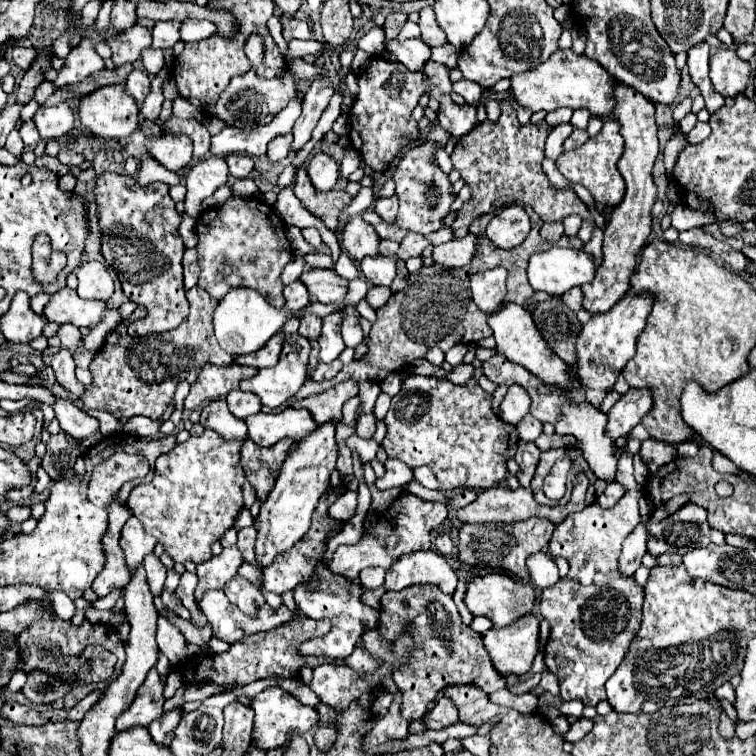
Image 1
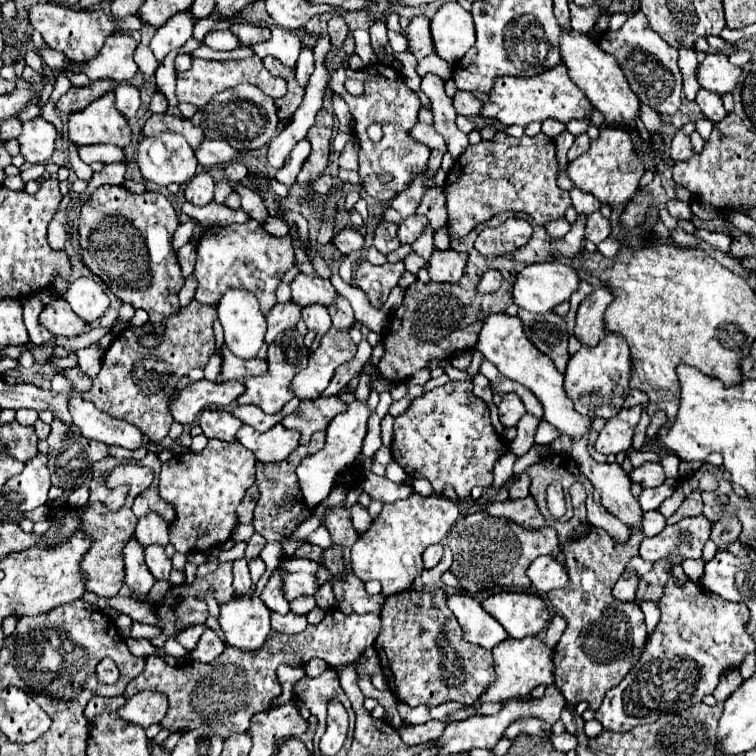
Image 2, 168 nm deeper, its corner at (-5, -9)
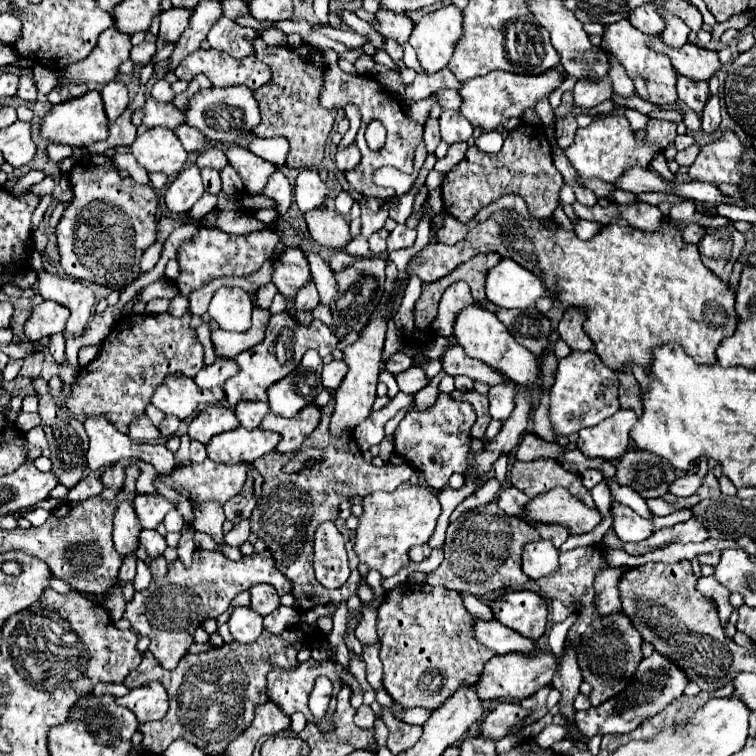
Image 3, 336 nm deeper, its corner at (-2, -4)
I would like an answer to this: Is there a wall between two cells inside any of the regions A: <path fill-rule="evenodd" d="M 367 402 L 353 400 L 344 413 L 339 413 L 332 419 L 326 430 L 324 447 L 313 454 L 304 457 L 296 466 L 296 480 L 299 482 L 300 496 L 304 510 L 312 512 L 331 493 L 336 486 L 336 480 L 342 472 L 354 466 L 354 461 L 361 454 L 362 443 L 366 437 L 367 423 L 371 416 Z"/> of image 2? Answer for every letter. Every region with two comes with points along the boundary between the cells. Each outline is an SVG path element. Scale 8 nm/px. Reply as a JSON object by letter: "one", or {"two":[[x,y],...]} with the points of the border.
{"A":"one"}

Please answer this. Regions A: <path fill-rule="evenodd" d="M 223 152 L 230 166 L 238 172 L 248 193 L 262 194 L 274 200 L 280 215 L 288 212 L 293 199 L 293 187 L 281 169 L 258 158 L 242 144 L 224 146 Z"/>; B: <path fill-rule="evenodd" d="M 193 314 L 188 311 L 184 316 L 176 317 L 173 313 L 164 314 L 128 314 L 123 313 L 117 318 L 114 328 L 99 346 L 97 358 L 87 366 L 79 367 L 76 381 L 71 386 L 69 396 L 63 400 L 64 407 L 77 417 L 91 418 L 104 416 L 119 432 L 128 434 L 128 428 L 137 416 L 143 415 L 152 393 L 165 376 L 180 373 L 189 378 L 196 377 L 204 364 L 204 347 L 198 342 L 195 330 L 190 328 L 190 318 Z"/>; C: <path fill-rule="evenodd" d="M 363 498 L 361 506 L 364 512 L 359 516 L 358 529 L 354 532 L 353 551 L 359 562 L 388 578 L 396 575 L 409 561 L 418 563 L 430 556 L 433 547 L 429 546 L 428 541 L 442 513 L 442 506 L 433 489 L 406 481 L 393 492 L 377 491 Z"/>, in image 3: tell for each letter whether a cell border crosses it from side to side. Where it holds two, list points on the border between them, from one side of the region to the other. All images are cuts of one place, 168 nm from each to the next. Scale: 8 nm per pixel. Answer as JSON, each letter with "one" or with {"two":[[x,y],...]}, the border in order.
{"A":{"two":[[279,169],[276,169],[267,178],[261,193]]},"B":"one","C":{"two":[[427,543],[412,545],[407,550],[407,558],[409,560]]}}

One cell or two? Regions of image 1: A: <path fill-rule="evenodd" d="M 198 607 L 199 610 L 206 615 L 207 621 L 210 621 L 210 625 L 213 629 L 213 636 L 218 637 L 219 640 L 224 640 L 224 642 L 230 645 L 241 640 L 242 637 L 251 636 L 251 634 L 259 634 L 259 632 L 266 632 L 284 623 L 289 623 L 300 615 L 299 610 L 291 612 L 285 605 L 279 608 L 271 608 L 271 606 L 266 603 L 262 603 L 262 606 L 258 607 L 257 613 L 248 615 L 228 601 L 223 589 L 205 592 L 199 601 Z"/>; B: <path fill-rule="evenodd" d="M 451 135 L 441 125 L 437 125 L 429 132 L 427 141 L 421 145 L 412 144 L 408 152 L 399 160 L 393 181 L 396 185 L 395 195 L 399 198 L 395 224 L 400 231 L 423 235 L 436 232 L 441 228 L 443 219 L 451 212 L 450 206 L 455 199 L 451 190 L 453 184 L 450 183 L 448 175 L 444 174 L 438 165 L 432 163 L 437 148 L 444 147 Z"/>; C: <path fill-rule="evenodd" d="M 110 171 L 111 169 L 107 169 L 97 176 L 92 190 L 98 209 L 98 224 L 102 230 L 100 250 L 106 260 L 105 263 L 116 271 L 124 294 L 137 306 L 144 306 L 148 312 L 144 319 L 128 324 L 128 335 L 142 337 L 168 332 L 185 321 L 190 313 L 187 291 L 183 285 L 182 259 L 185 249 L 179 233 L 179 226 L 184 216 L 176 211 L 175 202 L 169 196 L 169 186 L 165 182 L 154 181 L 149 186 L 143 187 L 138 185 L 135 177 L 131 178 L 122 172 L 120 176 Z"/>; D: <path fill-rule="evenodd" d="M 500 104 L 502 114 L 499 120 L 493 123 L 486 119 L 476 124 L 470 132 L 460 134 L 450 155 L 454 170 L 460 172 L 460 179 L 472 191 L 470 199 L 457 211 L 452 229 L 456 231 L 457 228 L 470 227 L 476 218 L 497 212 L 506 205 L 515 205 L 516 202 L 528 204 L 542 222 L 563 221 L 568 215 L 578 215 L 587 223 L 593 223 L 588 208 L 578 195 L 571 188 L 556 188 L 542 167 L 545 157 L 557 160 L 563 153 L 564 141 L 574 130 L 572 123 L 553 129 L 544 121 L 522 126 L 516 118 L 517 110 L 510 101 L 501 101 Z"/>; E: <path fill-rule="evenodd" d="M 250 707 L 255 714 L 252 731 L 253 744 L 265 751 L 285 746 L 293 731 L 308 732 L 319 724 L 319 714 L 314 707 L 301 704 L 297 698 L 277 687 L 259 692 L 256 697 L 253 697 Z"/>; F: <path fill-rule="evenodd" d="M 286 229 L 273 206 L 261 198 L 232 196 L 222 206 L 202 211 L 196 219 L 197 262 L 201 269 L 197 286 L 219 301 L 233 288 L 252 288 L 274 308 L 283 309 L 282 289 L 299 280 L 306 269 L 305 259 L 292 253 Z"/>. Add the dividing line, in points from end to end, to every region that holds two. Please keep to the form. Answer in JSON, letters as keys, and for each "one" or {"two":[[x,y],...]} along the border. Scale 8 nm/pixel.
{"A":"one","B":"one","C":"one","D":{"two":[[553,129],[544,141],[545,156]]},"E":"one","F":{"two":[[293,255],[281,269],[280,278],[285,284]]}}

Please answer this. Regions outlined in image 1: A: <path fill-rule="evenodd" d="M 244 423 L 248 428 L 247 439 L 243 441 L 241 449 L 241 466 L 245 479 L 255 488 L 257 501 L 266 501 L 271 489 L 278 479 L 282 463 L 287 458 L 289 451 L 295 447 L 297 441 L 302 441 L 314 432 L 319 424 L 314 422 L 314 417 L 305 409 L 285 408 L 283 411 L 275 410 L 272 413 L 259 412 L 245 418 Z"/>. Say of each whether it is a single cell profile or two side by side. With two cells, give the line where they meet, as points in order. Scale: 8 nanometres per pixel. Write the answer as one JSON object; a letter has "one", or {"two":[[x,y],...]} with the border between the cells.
{"A":{"two":[[247,439],[252,439],[262,447],[270,446],[286,436],[297,440]]}}

